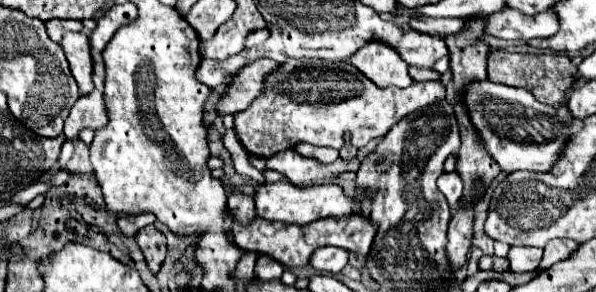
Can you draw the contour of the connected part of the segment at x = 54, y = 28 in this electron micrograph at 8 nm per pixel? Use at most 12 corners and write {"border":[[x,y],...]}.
{"border":[[52,19],[46,23],[50,39],[60,43],[64,33],[82,31],[82,21]]}

